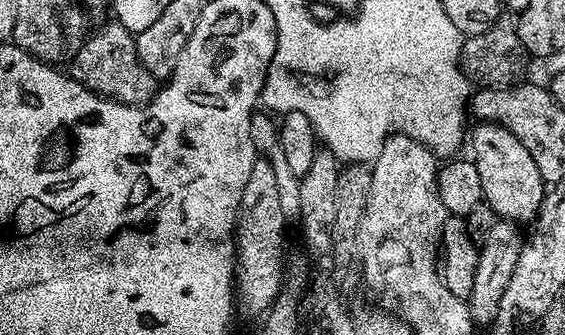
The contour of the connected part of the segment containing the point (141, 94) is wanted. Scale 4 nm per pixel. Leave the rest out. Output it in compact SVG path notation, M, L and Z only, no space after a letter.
M115 19L109 21L109 25L102 26L97 33L92 31L85 36L84 45L73 55L70 62L70 75L75 81L82 83L85 89L98 94L99 97L107 97L109 101L121 101L124 105L146 105L156 95L158 78L150 75L146 67L142 67L133 33L126 27L122 27L119 21Z

